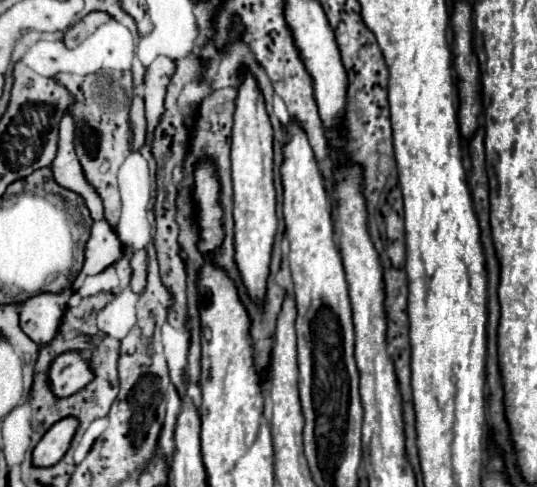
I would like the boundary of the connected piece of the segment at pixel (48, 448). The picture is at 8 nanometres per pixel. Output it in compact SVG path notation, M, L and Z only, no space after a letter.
M70 417L54 423L34 449L34 459L32 459L34 465L50 467L50 465L58 463L64 457L64 453L68 451L70 441L76 433L76 427L78 427L78 419L70 419Z

